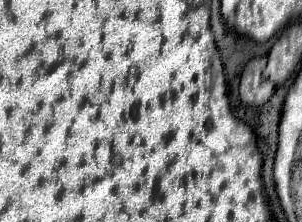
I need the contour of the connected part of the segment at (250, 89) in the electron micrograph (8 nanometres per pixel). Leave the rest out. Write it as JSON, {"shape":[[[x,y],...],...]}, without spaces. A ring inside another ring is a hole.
{"shape":[[[255,57],[245,65],[241,73],[239,95],[241,95],[241,103],[247,107],[265,105],[275,91],[275,85],[271,81],[265,81],[261,75],[261,71],[265,69],[265,63],[267,63],[265,57]]]}

